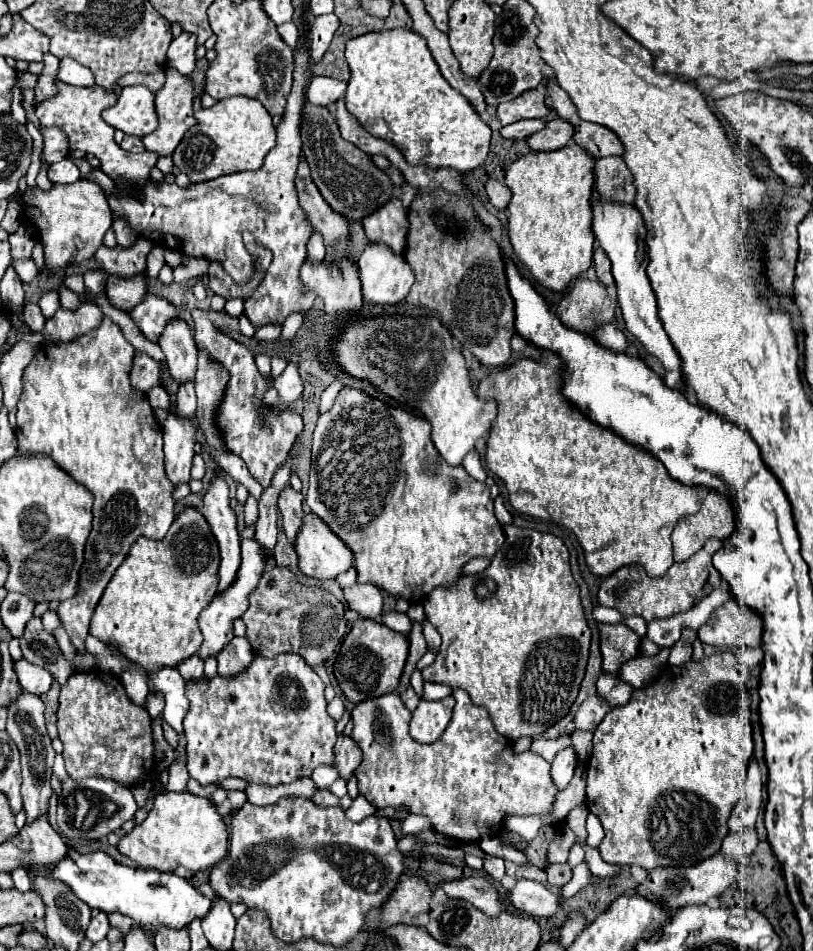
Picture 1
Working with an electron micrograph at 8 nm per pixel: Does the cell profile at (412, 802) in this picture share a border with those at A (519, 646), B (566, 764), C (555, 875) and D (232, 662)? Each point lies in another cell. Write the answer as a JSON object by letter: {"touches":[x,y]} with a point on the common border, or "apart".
{"A":{"touches":[486,710]},"B":{"touches":[553,778]},"C":"apart","D":"apart"}

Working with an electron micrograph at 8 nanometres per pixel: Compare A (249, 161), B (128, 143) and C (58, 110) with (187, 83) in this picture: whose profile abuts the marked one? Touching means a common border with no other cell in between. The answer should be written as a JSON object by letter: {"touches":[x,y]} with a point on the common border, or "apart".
{"A":{"touches":[185,133]},"B":{"touches":[143,144]},"C":{"touches":[153,152]}}

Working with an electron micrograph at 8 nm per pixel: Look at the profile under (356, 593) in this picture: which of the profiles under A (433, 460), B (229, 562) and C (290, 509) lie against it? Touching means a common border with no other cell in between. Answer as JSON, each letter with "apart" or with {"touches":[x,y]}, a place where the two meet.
{"A":{"touches":[369,583]},"B":"apart","C":"apart"}

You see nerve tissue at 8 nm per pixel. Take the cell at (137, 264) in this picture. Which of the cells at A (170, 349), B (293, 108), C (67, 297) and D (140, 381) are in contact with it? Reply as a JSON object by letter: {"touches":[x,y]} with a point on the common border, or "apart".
{"A":"apart","B":{"touches":[147,238]},"C":"apart","D":"apart"}

